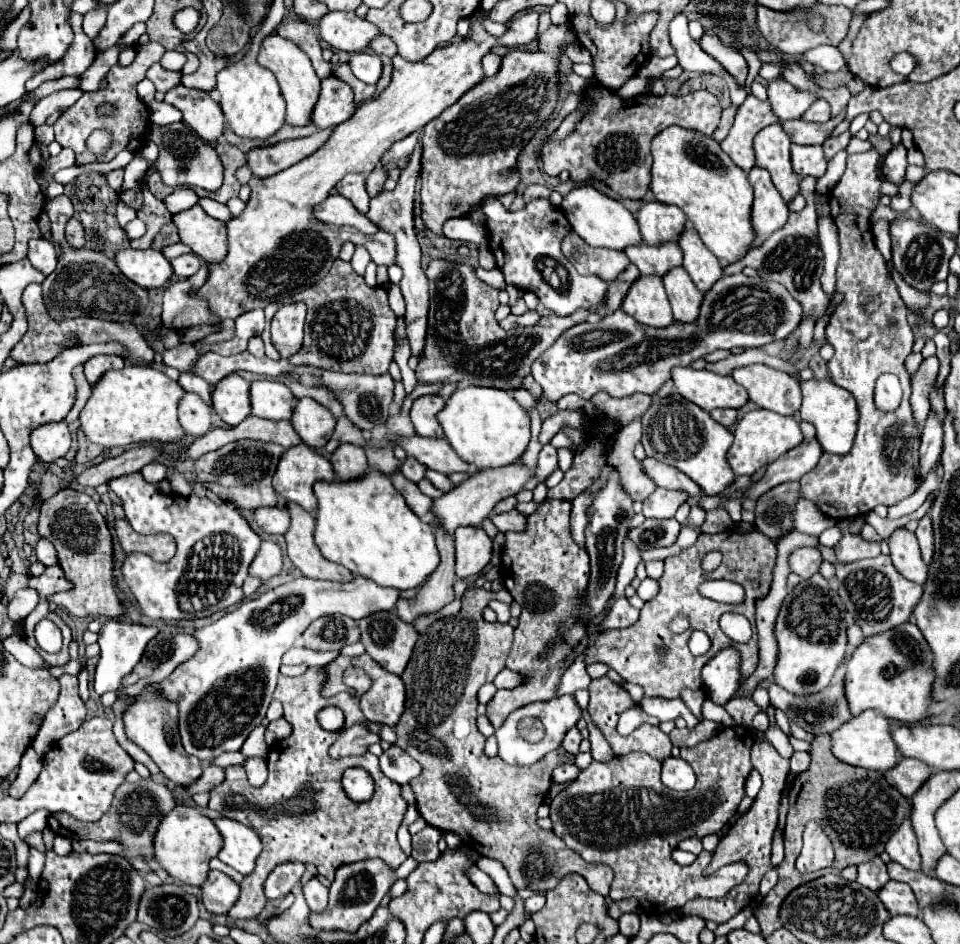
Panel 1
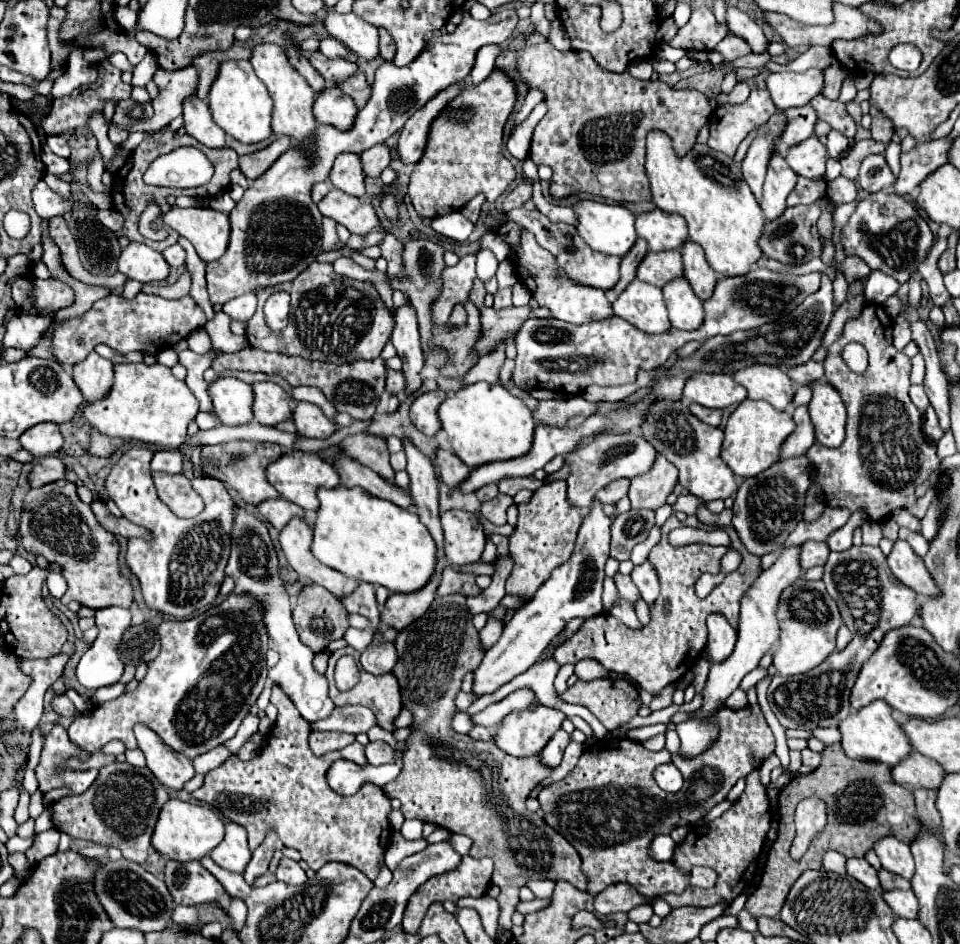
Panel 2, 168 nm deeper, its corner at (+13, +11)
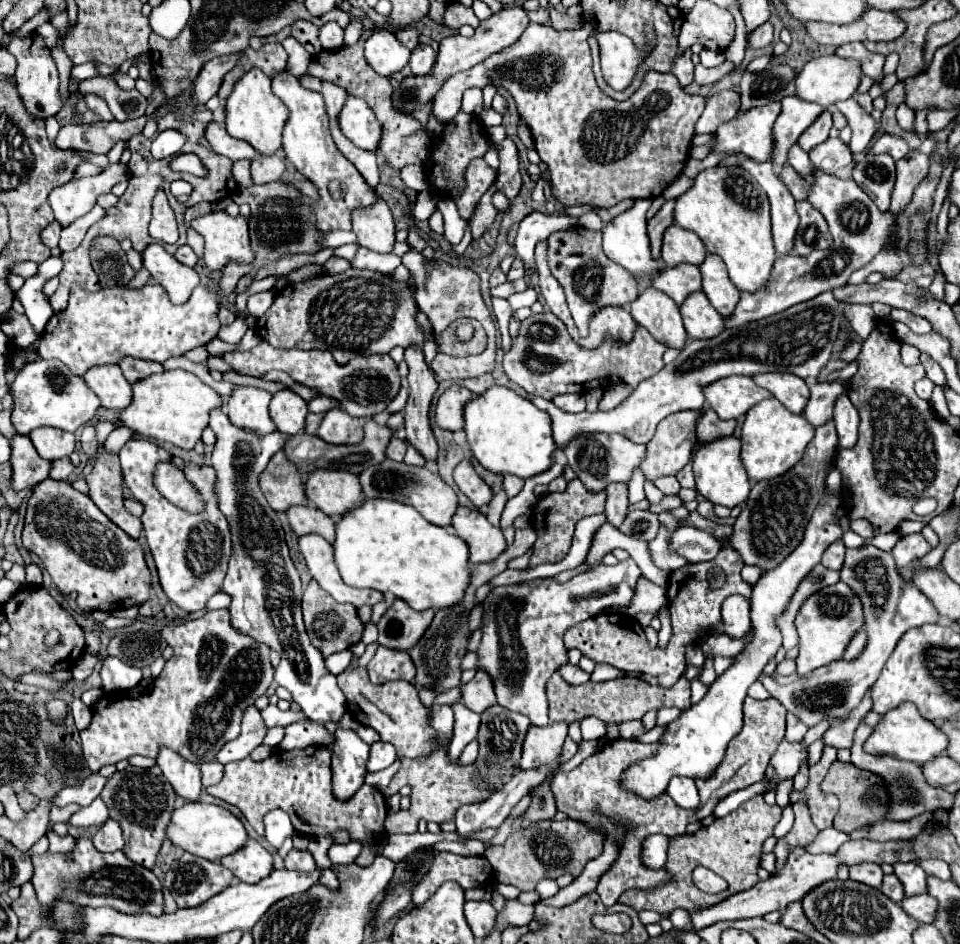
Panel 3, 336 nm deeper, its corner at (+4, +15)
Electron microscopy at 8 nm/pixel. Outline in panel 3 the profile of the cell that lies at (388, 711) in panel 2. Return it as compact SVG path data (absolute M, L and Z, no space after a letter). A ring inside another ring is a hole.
M358 657L352 659L350 667L338 675L338 687L346 695L348 709L354 705L354 717L376 729L380 733L380 741L388 741L396 747L398 755L402 757L424 757L428 755L434 747L430 745L430 739L436 735L436 731L428 725L428 715L430 711L420 703L418 699L418 689L408 683L408 681L390 681L384 685L374 685L368 677L366 667L356 665Z

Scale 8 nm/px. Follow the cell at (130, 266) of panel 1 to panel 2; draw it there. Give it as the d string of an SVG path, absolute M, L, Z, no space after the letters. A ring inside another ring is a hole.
M129 243L119 257L119 271L141 283L165 281L169 277L169 265L161 253L143 243Z

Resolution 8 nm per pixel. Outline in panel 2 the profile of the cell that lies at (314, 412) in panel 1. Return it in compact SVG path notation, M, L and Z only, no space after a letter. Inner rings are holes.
M297 403L293 421L297 425L299 435L313 437L313 439L327 439L339 429L339 425L327 419L323 411L313 403Z

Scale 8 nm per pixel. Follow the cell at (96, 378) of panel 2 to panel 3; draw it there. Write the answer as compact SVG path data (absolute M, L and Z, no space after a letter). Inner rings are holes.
M94 365L84 373L84 381L98 395L102 407L124 409L132 401L132 387L118 365Z

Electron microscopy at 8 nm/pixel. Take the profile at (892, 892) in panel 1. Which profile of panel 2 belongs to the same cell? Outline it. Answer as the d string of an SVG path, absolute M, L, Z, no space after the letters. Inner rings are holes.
M893 891L893 893L883 893L885 903L893 909L893 913L897 917L907 917L907 919L917 919L917 897L915 893L909 891Z

